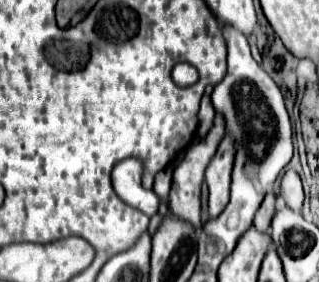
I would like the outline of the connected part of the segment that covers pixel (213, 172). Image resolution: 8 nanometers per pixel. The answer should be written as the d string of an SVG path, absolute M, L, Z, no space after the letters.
M225 135L215 157L211 159L205 181L209 187L209 213L217 217L225 205L229 203L229 185L231 185L231 169L233 169L233 137Z

